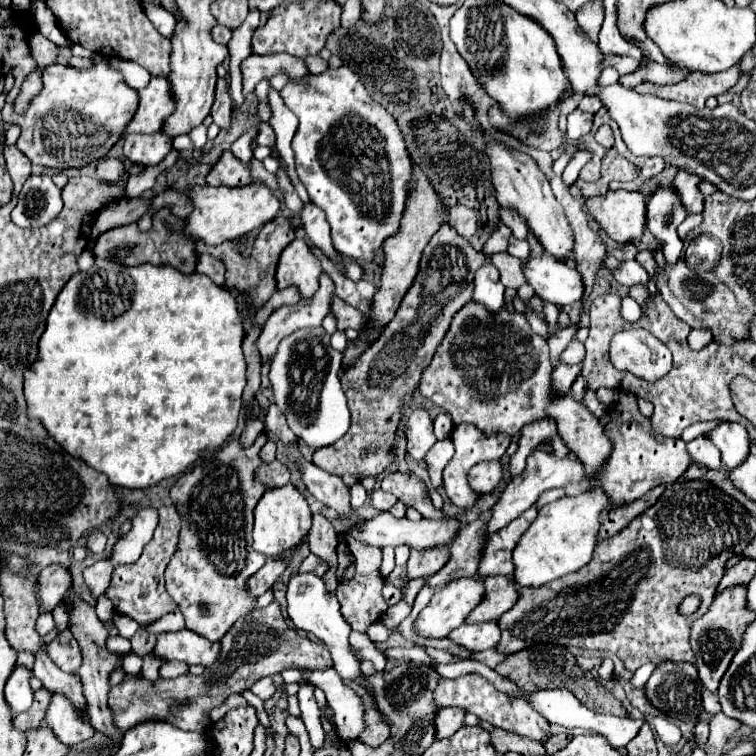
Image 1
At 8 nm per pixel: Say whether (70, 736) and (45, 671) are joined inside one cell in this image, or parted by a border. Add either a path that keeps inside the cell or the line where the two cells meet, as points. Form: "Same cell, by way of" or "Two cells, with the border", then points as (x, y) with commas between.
Two cells, with the border (52, 696), (62, 695), (63, 697), (66, 697), (69, 700), (69, 703), (75, 708), (75, 711), (79, 713), (81, 719), (85, 723), (90, 723)

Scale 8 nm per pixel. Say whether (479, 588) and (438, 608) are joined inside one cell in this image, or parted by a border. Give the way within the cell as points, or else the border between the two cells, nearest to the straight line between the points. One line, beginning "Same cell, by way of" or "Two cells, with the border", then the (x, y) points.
Same cell, by way of (452, 593)

